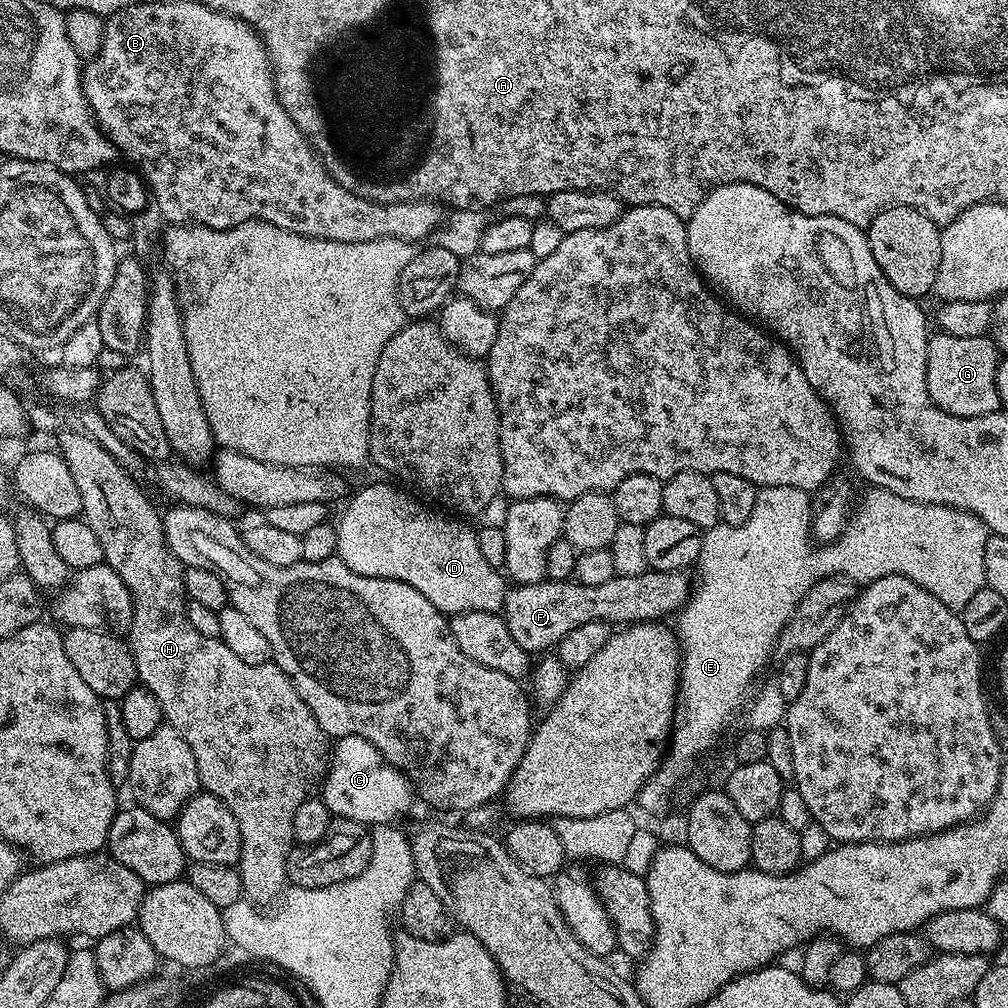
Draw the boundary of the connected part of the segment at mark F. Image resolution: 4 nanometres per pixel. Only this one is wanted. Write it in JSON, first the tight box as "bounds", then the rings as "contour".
{"bounds":[502,571,694,654],"contour":[[[647,571],[637,576],[617,576],[610,578],[610,582],[598,582],[598,586],[586,586],[571,580],[539,580],[537,584],[518,584],[509,587],[504,594],[504,607],[502,615],[506,626],[510,630],[514,642],[522,646],[529,654],[544,652],[555,649],[559,640],[566,638],[574,626],[582,626],[586,622],[602,622],[609,626],[627,626],[641,622],[660,622],[673,614],[679,613],[680,609],[688,603],[688,597],[694,591],[694,584],[688,581],[689,573],[683,572],[654,572]]]}

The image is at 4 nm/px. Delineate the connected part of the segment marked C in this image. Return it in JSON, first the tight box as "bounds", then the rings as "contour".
{"bounds":[322,736,414,826],"contour":[[[342,736],[330,752],[328,771],[322,781],[322,799],[333,817],[353,820],[365,826],[392,824],[411,806],[414,789],[398,769],[387,764],[366,738]]]}

